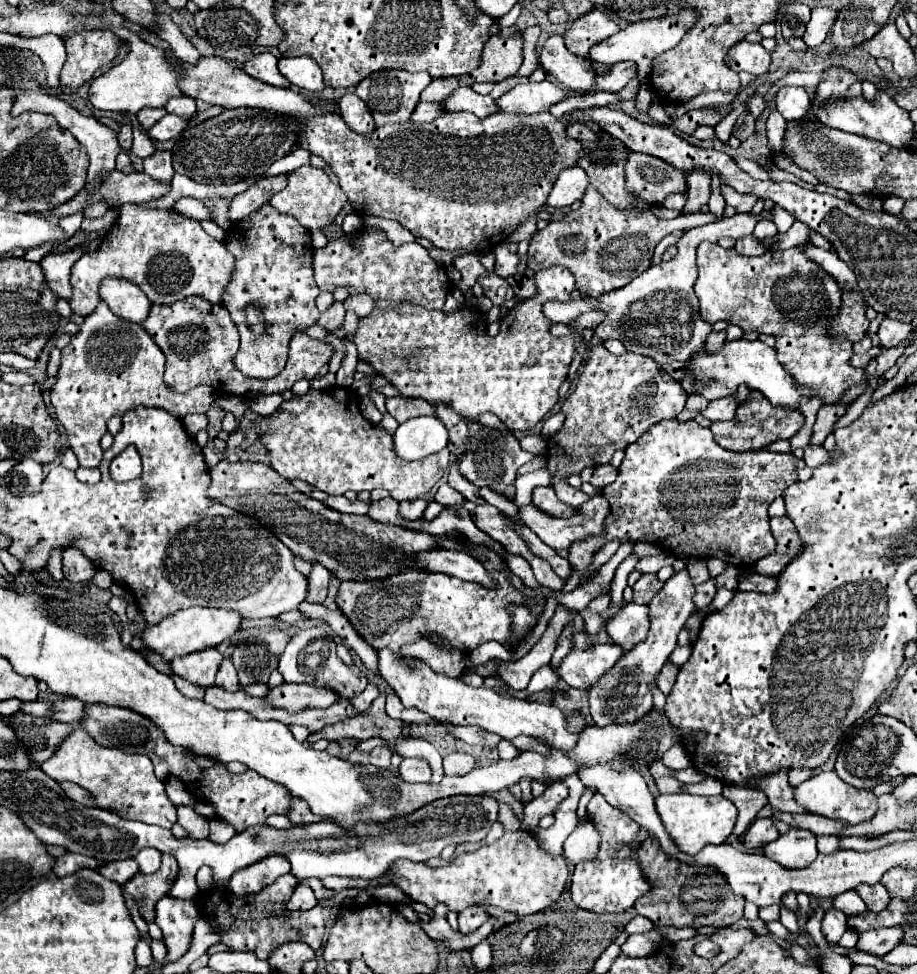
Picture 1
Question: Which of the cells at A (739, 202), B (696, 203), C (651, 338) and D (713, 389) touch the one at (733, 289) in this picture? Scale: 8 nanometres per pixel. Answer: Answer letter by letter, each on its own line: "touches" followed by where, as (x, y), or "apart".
A: apart
B: apart
C: touches (696, 279)
D: touches (783, 366)

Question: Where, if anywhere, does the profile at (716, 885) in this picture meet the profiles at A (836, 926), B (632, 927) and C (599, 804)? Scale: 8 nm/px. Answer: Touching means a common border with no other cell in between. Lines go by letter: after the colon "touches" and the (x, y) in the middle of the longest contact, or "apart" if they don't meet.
A: apart
B: touches (647, 918)
C: touches (644, 876)

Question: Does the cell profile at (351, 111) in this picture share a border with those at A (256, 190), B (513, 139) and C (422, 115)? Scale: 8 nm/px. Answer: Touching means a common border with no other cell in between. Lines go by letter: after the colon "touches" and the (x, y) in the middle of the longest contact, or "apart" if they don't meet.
A: apart
B: touches (354, 130)
C: apart

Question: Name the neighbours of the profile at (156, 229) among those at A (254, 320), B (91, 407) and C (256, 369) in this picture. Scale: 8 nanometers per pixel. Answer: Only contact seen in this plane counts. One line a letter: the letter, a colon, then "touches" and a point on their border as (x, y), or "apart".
A: apart
B: touches (93, 310)
C: touches (232, 269)

